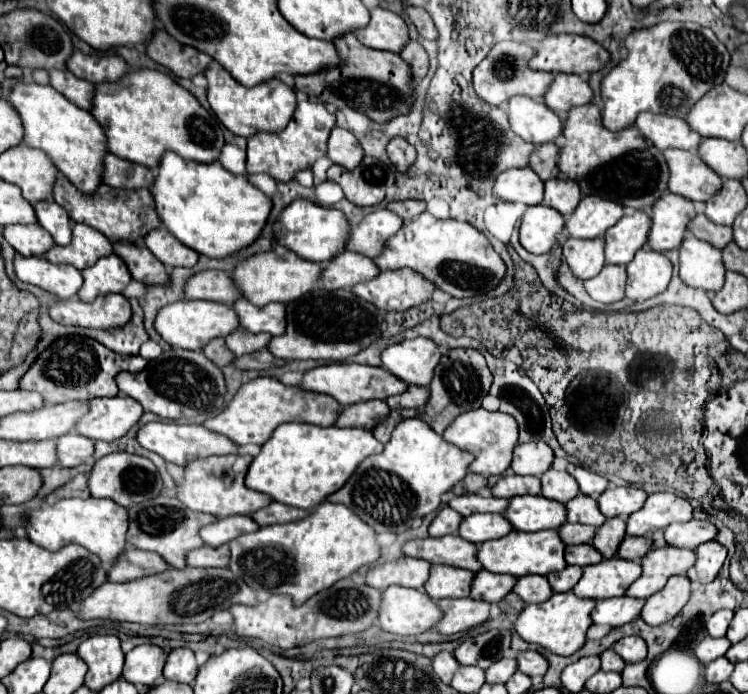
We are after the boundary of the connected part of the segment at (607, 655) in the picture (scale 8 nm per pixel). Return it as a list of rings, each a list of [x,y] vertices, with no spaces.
[[[606,649],[604,653],[600,653],[600,661],[602,661],[602,669],[604,671],[618,671],[624,669],[624,661],[620,661],[620,657],[616,657],[616,653],[612,649]]]

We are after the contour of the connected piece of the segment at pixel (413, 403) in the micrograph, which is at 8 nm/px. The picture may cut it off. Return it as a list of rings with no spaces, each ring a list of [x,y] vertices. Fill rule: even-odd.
[[[408,385],[408,389],[400,395],[392,395],[386,399],[390,409],[398,407],[420,407],[428,399],[428,387],[418,387],[418,385]]]

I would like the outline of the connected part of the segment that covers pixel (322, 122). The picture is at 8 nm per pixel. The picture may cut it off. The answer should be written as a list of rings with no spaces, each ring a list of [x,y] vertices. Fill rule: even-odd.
[[[300,101],[290,123],[278,133],[256,133],[248,137],[248,173],[268,173],[276,181],[290,181],[298,169],[310,167],[318,157],[326,155],[328,133],[332,131],[336,117],[328,113],[324,103]]]

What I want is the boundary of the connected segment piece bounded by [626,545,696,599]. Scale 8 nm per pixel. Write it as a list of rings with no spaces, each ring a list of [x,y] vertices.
[[[680,547],[650,549],[642,557],[642,575],[628,587],[628,597],[646,599],[662,589],[672,575],[684,575],[696,561],[696,553]]]

